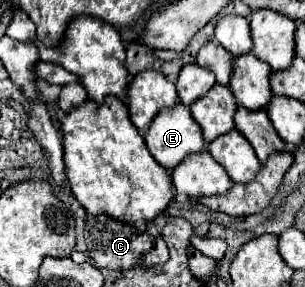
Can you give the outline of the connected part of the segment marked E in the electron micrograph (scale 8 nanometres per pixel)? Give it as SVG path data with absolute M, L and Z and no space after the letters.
M174 106L172 110L162 110L148 128L146 146L154 160L166 170L174 170L186 156L204 152L206 142L202 130L190 114L188 106Z

